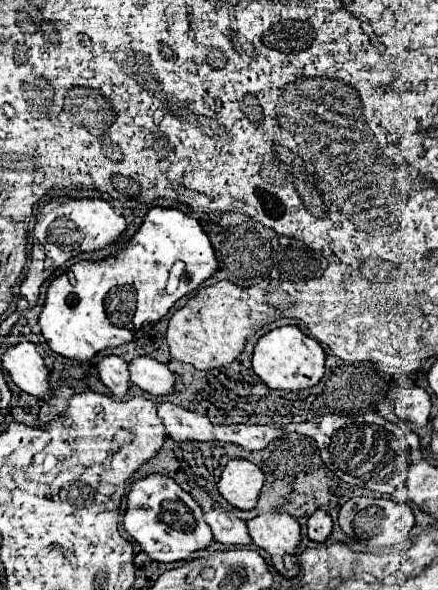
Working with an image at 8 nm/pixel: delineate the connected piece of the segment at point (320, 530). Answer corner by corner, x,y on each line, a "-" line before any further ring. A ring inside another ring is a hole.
315,510
307,520
307,536
315,542
327,540
333,526
333,518
325,510

